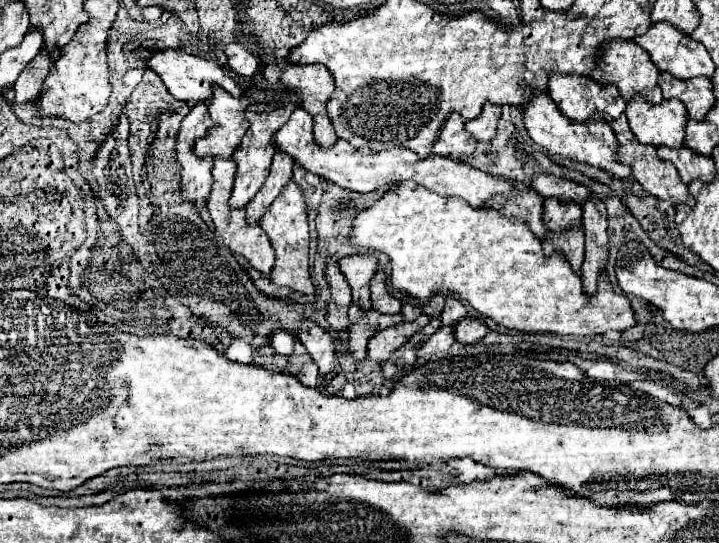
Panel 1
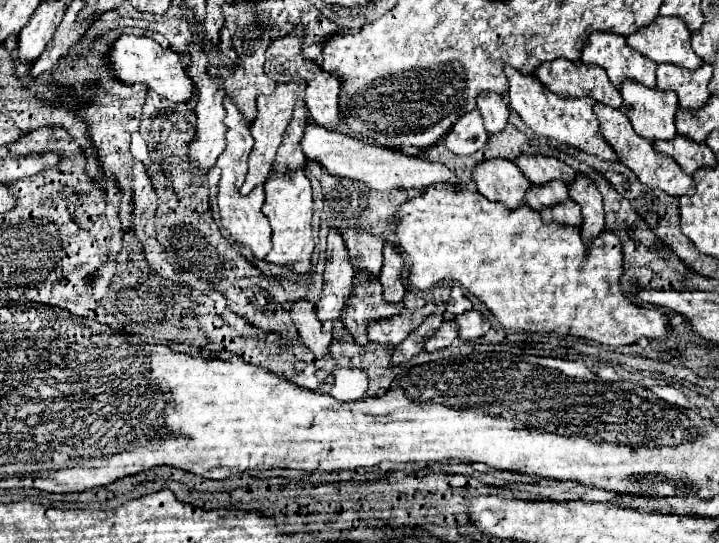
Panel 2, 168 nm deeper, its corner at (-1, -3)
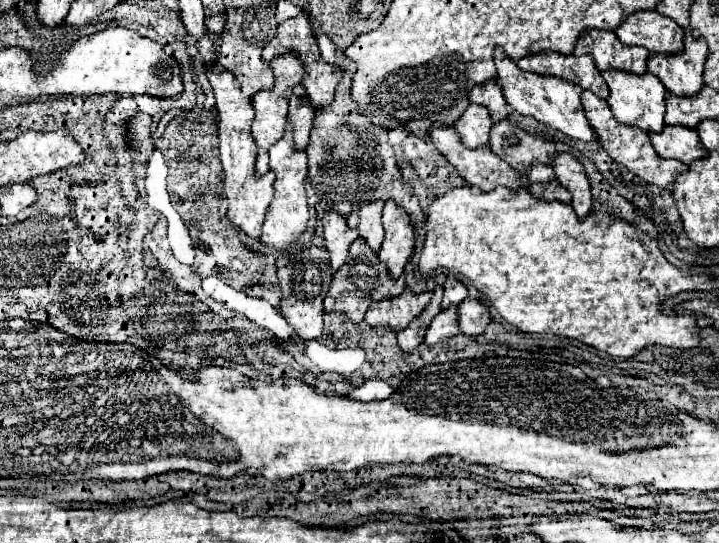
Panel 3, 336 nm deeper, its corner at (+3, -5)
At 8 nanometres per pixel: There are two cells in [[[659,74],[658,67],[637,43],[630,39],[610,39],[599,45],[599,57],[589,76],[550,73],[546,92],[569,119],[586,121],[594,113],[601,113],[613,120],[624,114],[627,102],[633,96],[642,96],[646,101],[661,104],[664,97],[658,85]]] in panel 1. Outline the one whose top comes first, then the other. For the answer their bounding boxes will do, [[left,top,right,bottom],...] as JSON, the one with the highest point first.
[[589,39,664,104],[546,73,627,121]]

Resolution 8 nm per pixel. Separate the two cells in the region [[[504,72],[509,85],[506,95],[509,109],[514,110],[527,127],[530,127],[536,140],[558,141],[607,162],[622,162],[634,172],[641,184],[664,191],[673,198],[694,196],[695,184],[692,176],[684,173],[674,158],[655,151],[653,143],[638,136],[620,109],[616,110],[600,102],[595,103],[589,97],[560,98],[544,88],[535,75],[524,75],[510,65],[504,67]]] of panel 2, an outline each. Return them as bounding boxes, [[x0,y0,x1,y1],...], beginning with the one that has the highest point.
[[504,65,618,162],[593,102,695,199]]

